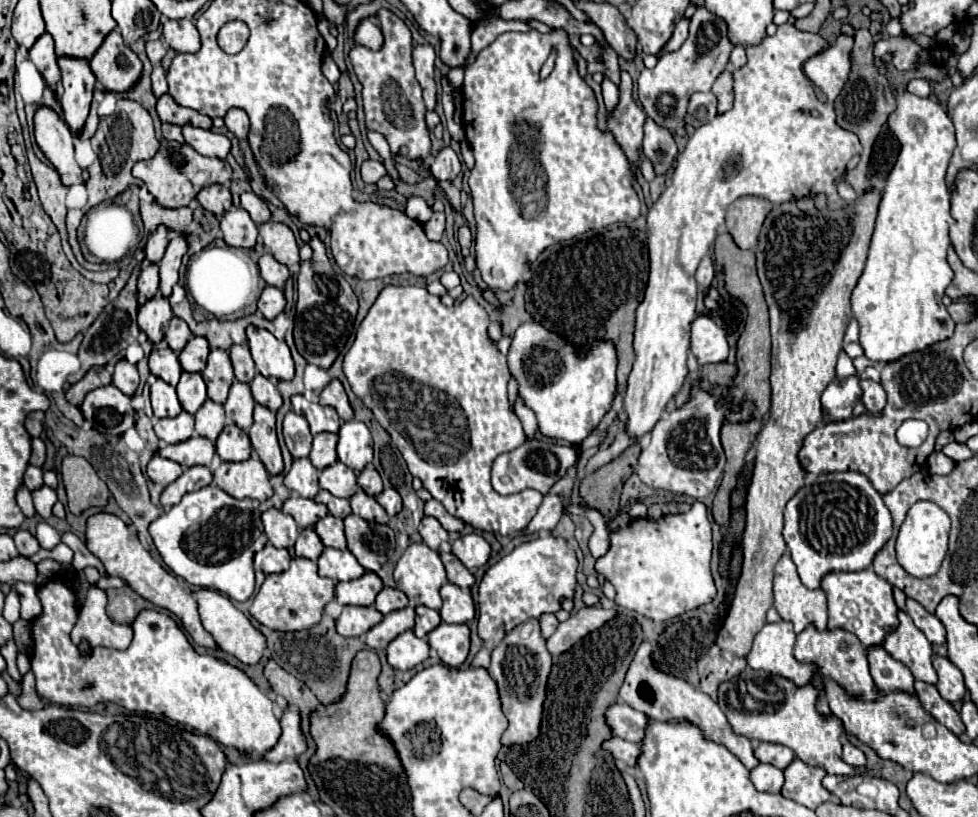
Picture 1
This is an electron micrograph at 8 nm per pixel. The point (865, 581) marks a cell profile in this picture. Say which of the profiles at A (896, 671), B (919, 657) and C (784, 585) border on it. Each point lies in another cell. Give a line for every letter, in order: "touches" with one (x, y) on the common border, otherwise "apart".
A: touches (874, 645)
B: touches (892, 629)
C: touches (826, 604)

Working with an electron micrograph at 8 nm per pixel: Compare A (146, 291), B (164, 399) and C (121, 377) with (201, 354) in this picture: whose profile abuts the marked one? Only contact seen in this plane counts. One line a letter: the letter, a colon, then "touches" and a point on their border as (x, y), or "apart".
A: apart
B: apart
C: apart

